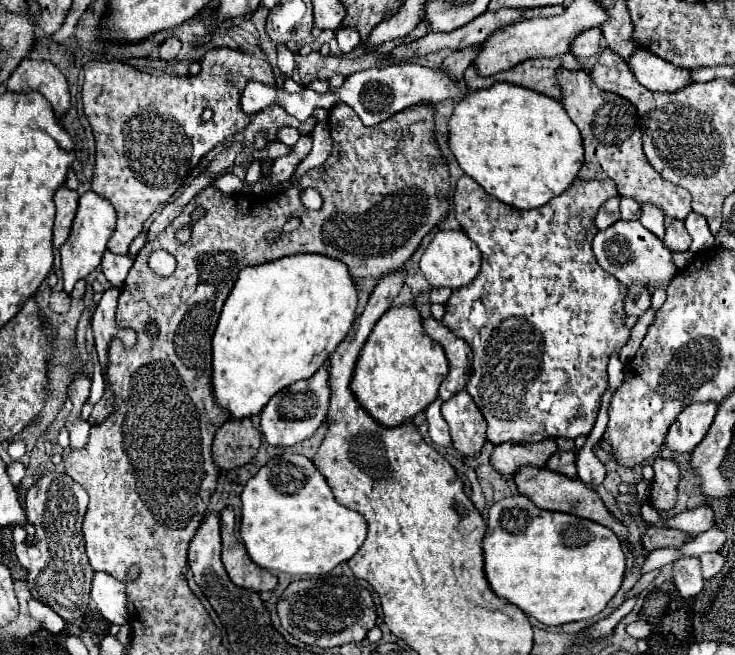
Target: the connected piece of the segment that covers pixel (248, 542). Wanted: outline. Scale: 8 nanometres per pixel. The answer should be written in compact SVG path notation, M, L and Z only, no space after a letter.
M283 453L267 461L257 471L257 475L247 481L241 493L241 503L241 539L247 547L247 553L259 567L271 569L275 573L324 577L337 565L349 561L359 551L367 535L365 517L361 517L359 511L339 505L325 483L325 477L321 477L315 465L303 455Z

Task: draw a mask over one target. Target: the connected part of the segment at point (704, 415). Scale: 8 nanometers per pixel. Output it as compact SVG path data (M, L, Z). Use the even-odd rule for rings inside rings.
M693 403L689 405L671 425L665 445L675 453L691 453L697 443L707 435L713 417L717 413L715 403Z

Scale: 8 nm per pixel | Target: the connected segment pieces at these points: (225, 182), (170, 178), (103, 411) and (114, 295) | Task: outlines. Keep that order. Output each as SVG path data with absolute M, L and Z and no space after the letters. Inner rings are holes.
M233 173L218 176L213 184L224 194L239 193L243 187L243 181Z
M217 47L209 49L201 61L199 75L179 75L179 73L163 73L163 75L149 75L143 73L127 63L121 61L89 61L85 71L83 83L83 107L85 115L91 123L95 141L97 141L97 161L93 171L91 189L105 197L117 211L117 227L113 237L107 243L107 249L117 255L127 255L131 241L141 233L143 223L147 217L161 205L167 203L173 193L185 183L197 163L219 143L231 141L239 131L243 131L255 115L249 115L241 107L241 93L249 81L257 81L269 87L277 85L273 67L265 59L257 59L255 55L231 49L231 47ZM203 109L213 111L213 119L201 123Z
M105 387L105 395L103 395L103 399L93 407L91 417L89 417L89 423L91 423L91 425L101 423L101 421L111 413L111 409L113 409L113 393L109 391L109 387Z
M111 287L107 291L103 291L103 297L97 305L97 311L91 319L93 325L93 337L95 337L95 347L99 353L99 361L105 373L105 365L107 365L107 347L109 341L119 333L119 329L115 327L115 311L117 311L117 299L121 295L121 289Z

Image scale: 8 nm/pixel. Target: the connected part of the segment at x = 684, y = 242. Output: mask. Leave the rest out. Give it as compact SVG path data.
M675 219L669 227L667 227L667 233L663 237L665 245L673 251L687 251L689 245L691 245L691 237L683 225L681 219Z

